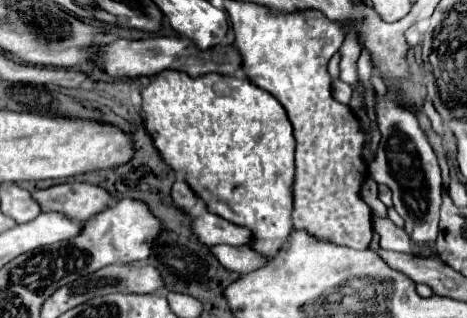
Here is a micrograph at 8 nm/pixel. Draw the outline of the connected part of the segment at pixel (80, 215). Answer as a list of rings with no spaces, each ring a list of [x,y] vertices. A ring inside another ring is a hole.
[[[63,183],[43,191],[35,191],[33,199],[39,203],[41,211],[61,211],[69,219],[87,221],[99,211],[107,209],[111,197],[105,189],[89,183]]]

